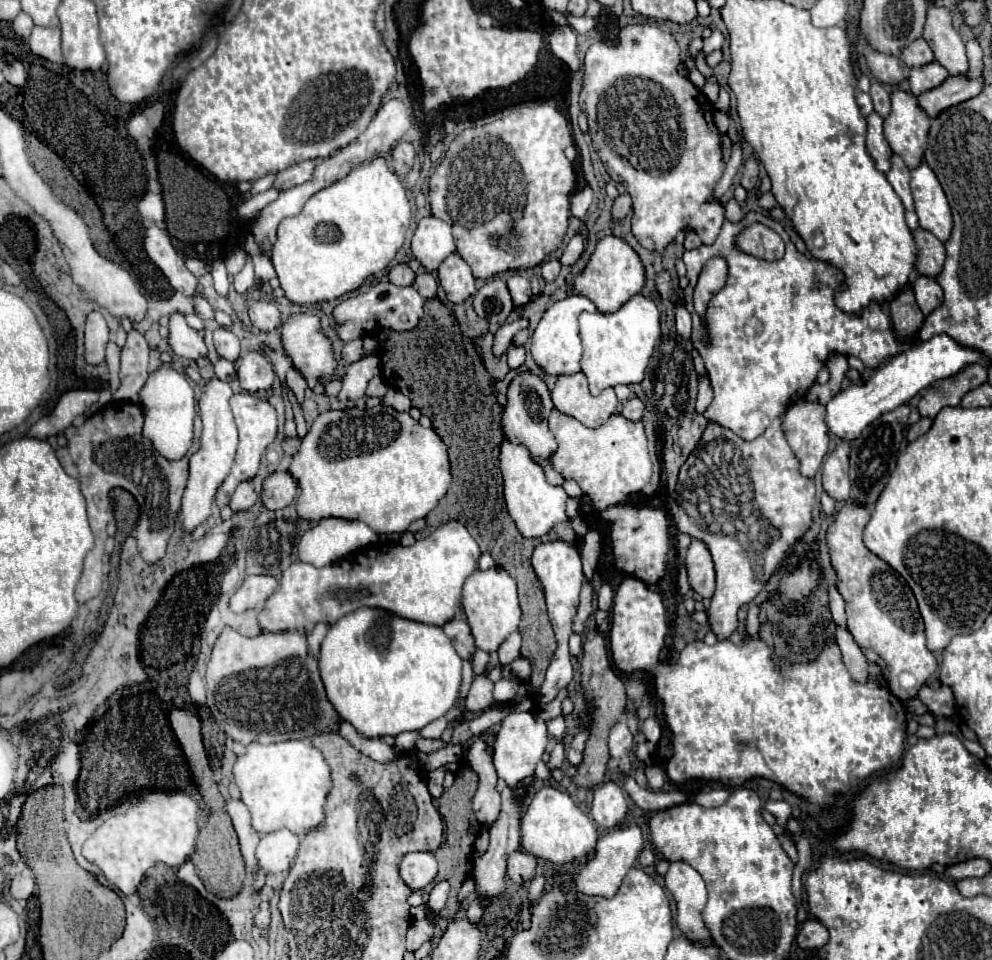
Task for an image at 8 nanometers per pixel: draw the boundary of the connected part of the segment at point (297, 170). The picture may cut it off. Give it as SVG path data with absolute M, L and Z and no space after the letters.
M305 160L305 162L299 162L295 166L289 166L289 168L285 168L283 172L279 172L275 176L273 188L275 190L289 190L293 186L299 186L299 184L303 184L303 182L307 182L311 178L313 170L315 170L313 160Z

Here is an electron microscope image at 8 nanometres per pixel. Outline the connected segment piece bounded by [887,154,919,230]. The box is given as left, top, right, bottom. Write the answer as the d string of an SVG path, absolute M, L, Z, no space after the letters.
M897 154L891 156L891 170L887 172L887 180L889 180L889 184L895 188L897 196L901 198L901 202L903 202L903 206L905 206L907 226L909 226L911 230L919 228L917 216L915 216L915 212L913 212L913 196L911 196L911 190L909 190L909 180L911 180L909 168L903 164L903 160L901 160Z

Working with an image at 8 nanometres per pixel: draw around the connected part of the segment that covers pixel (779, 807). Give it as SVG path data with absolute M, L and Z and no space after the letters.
M777 800L777 802L767 802L765 804L765 808L775 816L775 820L777 820L777 824L779 826L785 826L787 824L787 820L791 818L791 806L787 804L787 802L783 802L783 800Z

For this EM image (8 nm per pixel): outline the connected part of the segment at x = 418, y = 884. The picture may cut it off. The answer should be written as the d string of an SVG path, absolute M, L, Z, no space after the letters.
M409 852L399 864L399 876L411 890L423 890L437 874L437 860L431 852Z

